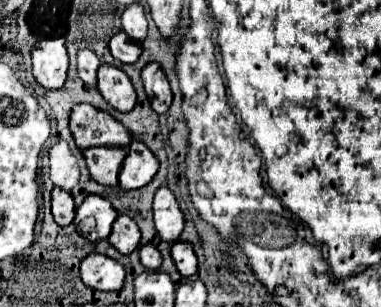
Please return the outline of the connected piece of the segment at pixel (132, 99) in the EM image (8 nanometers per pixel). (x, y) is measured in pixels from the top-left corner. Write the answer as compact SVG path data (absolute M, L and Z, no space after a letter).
M101 64L97 88L103 94L103 98L119 112L133 110L133 106L137 102L137 92L135 92L131 78L123 70L119 70L111 64Z

